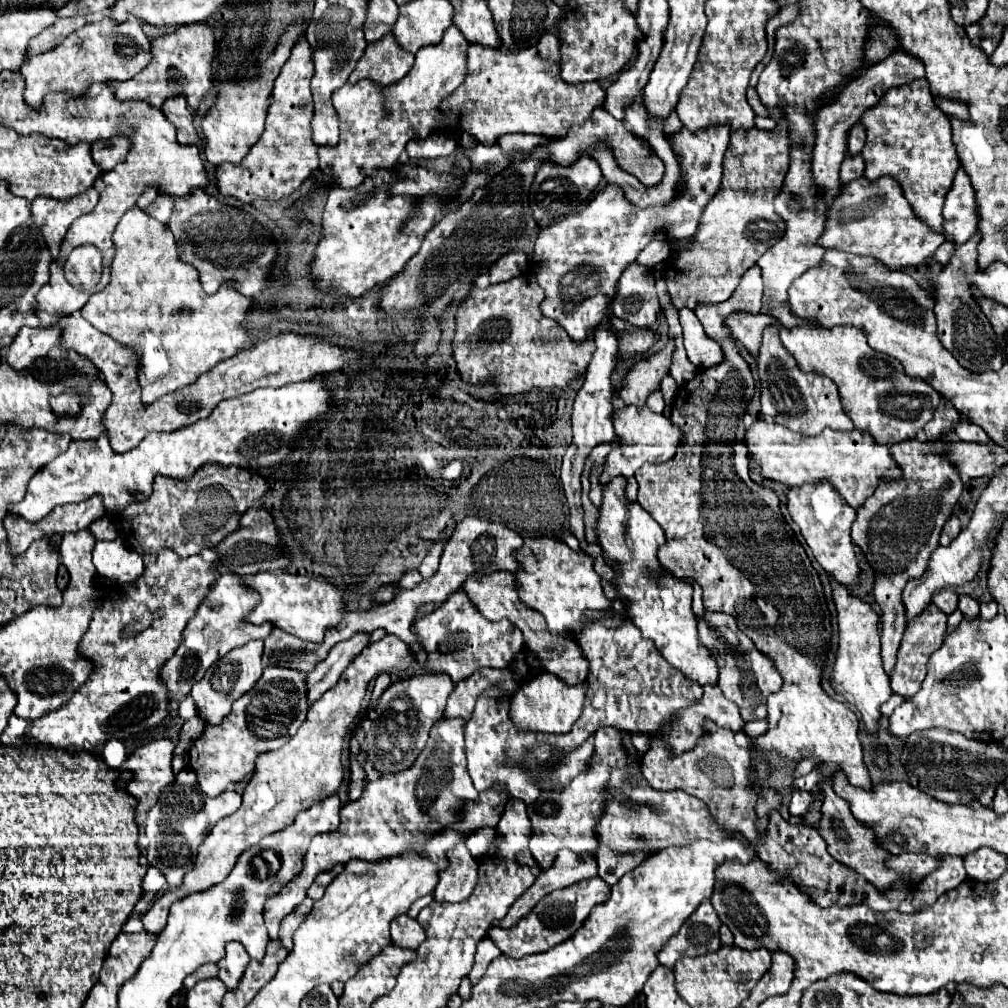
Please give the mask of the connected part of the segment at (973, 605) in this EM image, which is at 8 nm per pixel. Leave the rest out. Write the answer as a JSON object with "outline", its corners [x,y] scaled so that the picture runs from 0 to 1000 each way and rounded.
{"outline":[[[951,590],[951,604],[955,610],[967,612],[971,608],[971,596],[961,592],[961,590]]]}

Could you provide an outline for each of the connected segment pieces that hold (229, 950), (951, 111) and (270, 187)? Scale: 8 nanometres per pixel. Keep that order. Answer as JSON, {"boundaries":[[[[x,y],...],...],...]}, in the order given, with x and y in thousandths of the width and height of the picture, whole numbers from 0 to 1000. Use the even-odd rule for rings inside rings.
{"boundaries":[[[[235,934],[223,938],[223,947],[217,953],[217,971],[225,977],[225,981],[233,981],[243,959],[247,957],[247,947]]],[[[930,98],[930,104],[932,104],[932,108],[934,108],[938,114],[947,114],[947,116],[951,116],[951,118],[957,118],[957,116],[959,116],[959,106],[957,106],[955,102]]],[[[299,39],[285,63],[281,64],[277,76],[273,78],[271,100],[267,104],[263,130],[257,140],[249,146],[247,154],[239,164],[219,162],[215,168],[215,186],[221,193],[231,193],[241,201],[249,201],[253,195],[279,197],[289,193],[307,174],[316,168],[314,144],[309,138],[309,116],[311,116],[311,98],[307,80],[311,76],[311,63],[307,59],[309,49],[303,39]]]]}

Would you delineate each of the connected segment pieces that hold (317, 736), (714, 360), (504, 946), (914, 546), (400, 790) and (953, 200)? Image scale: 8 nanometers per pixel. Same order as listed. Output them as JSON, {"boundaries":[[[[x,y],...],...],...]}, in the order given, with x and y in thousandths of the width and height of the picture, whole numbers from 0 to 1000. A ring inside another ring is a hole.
{"boundaries":[[[[382,630],[380,634],[364,640],[340,666],[334,680],[324,688],[320,688],[320,691],[307,701],[305,713],[301,715],[297,725],[279,743],[265,745],[255,751],[253,767],[241,785],[241,799],[237,801],[237,805],[219,813],[209,822],[209,826],[197,838],[193,858],[189,864],[186,864],[182,878],[176,880],[174,884],[166,884],[160,892],[152,896],[152,900],[140,912],[142,922],[148,926],[160,926],[172,894],[219,876],[225,870],[225,866],[231,862],[235,850],[245,840],[255,838],[267,826],[291,818],[293,811],[299,805],[307,803],[311,797],[318,795],[320,791],[332,787],[340,777],[342,769],[338,757],[342,729],[346,719],[352,715],[354,707],[358,705],[366,676],[378,668],[388,668],[390,664],[404,666],[408,662],[414,662],[414,652],[408,648],[406,640],[396,636],[396,632]]],[[[678,305],[674,309],[674,318],[678,322],[678,338],[680,338],[684,358],[689,360],[691,364],[711,362],[715,358],[717,350],[715,350],[713,342],[707,336],[699,334],[697,322],[689,314],[689,311]]],[[[588,870],[588,872],[582,872],[582,874],[576,874],[576,876],[570,876],[561,882],[553,882],[553,884],[545,886],[543,890],[539,890],[535,894],[535,898],[529,900],[527,906],[523,906],[523,910],[517,910],[511,920],[499,922],[495,918],[487,918],[487,922],[483,926],[485,926],[487,934],[503,949],[517,951],[519,947],[539,945],[539,943],[545,943],[547,939],[559,936],[561,932],[564,932],[578,918],[578,914],[586,906],[586,902],[592,896],[602,894],[604,888],[606,888],[606,880],[600,874],[594,874],[594,870]]],[[[900,436],[892,441],[884,441],[884,451],[896,465],[896,477],[874,479],[872,485],[850,505],[850,515],[844,523],[846,539],[854,543],[862,561],[868,564],[866,590],[874,600],[874,652],[880,670],[888,662],[890,644],[898,626],[898,604],[894,598],[896,580],[904,572],[918,568],[922,551],[932,543],[934,525],[943,513],[945,501],[955,487],[951,469],[941,455],[930,451],[932,445],[936,445],[934,436]]],[[[438,711],[426,727],[426,739],[418,745],[410,761],[396,767],[382,767],[368,775],[354,795],[340,799],[336,822],[316,826],[309,832],[307,844],[303,848],[303,860],[297,870],[287,874],[279,886],[265,892],[261,912],[267,924],[267,932],[277,930],[275,926],[279,912],[303,892],[303,884],[316,868],[316,864],[326,864],[332,858],[342,858],[348,852],[378,854],[384,850],[400,848],[404,844],[418,846],[420,828],[436,824],[453,814],[453,803],[457,795],[473,791],[475,787],[463,767],[459,715]]],[[[955,168],[947,174],[945,186],[939,191],[936,205],[936,227],[938,235],[947,241],[947,245],[961,239],[969,229],[969,205],[967,205],[967,189],[963,180]]]]}

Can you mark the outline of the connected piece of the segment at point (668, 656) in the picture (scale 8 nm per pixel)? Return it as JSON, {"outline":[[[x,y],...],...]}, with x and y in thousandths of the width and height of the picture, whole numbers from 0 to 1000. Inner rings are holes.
{"outline":[[[614,434],[606,439],[592,441],[586,447],[586,453],[582,455],[582,465],[578,469],[578,507],[580,507],[580,525],[590,533],[590,539],[598,547],[598,555],[602,561],[608,563],[608,582],[618,594],[618,606],[634,622],[638,632],[650,636],[650,642],[654,644],[656,652],[674,666],[678,666],[686,676],[691,676],[693,680],[711,678],[711,660],[705,652],[703,644],[697,644],[697,640],[691,636],[691,612],[686,604],[688,596],[688,582],[672,572],[668,572],[658,561],[654,561],[652,547],[654,541],[660,539],[660,529],[652,521],[652,517],[632,499],[622,499],[620,483],[622,475],[618,471],[606,475],[606,479],[598,485],[598,497],[594,503],[590,503],[584,495],[584,469],[588,463],[600,459],[600,451],[614,441]]]}

